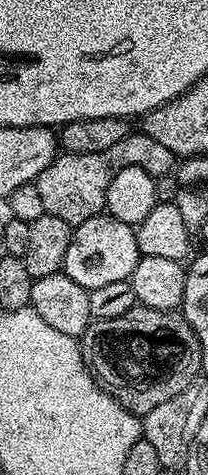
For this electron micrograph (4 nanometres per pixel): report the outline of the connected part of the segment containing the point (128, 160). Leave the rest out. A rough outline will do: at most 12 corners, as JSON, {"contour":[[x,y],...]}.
{"contour":[[150,134],[58,153],[35,185],[46,214],[75,227],[105,210],[123,168],[162,178],[175,156]]}

